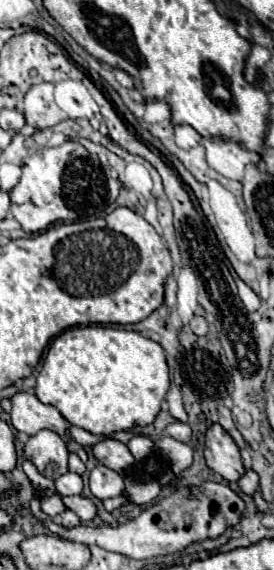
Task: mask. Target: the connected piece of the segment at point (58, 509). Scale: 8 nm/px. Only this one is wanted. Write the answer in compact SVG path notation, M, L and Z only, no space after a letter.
M54 495L54 497L50 497L50 499L44 499L42 501L42 511L52 519L54 515L58 515L58 513L62 513L66 507L64 507L64 503L62 503L62 499L60 499L60 495Z

